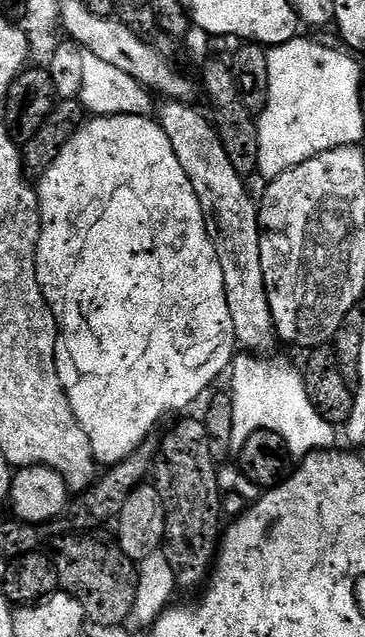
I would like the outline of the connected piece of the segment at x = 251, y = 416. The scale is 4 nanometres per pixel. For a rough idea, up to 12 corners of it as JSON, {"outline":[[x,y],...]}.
{"outline":[[236,354],[232,452],[258,431],[292,456],[336,446],[302,370]]}

